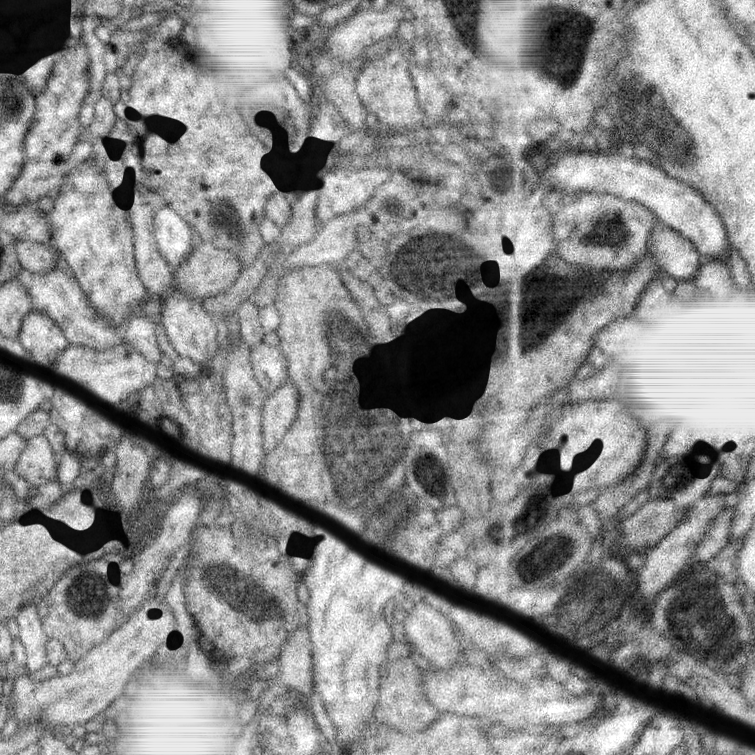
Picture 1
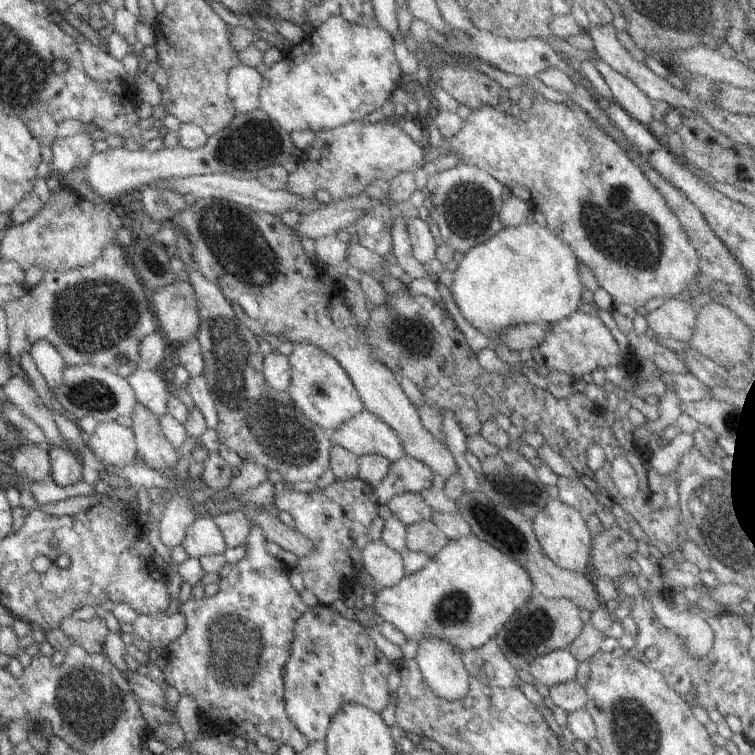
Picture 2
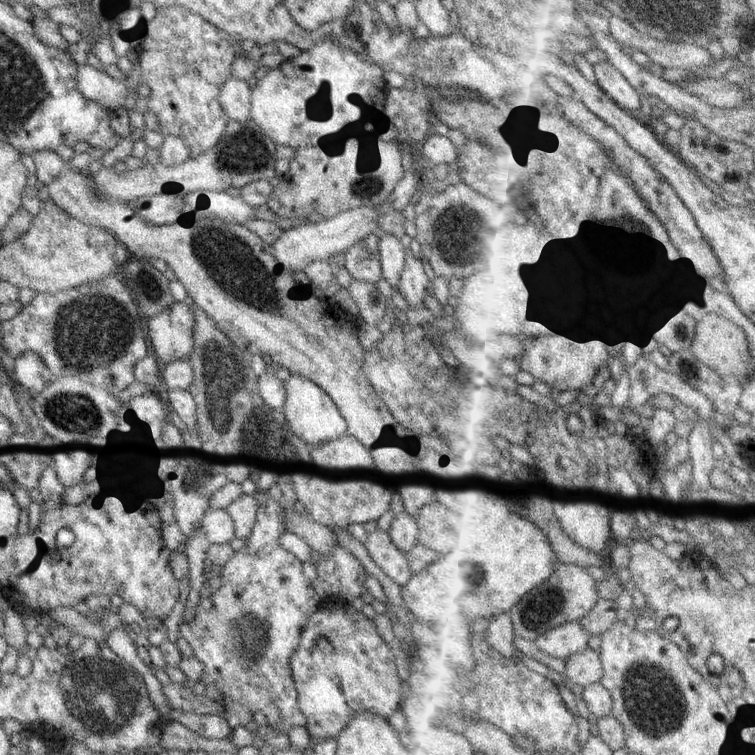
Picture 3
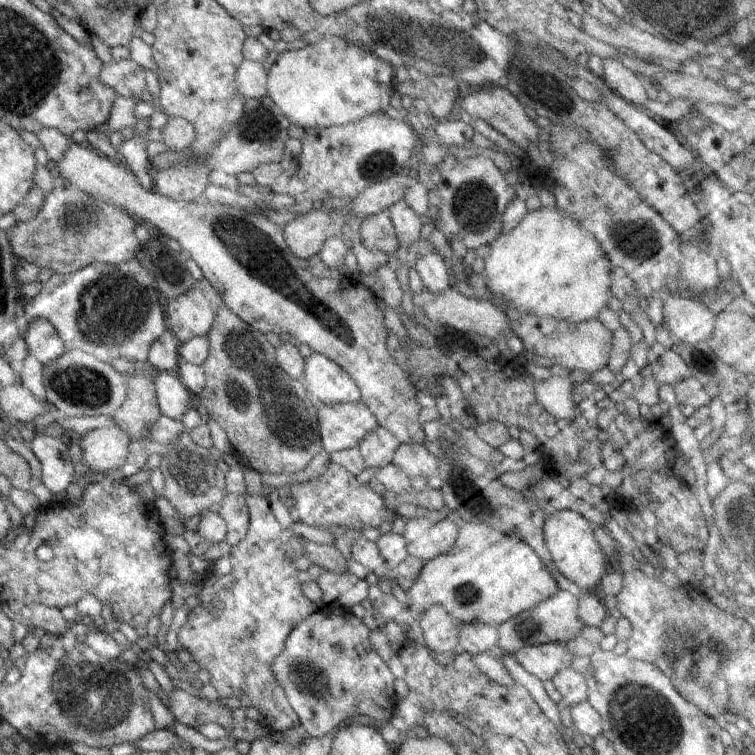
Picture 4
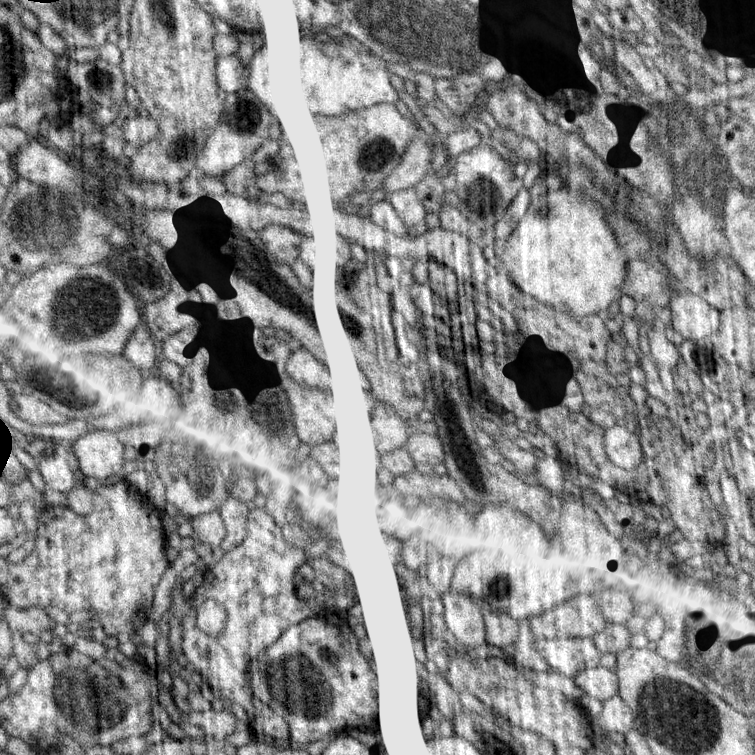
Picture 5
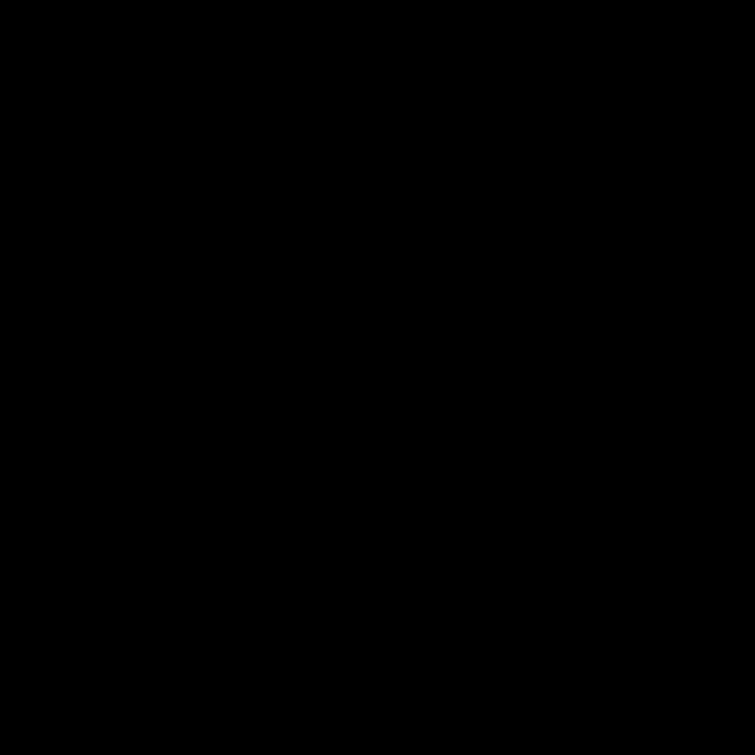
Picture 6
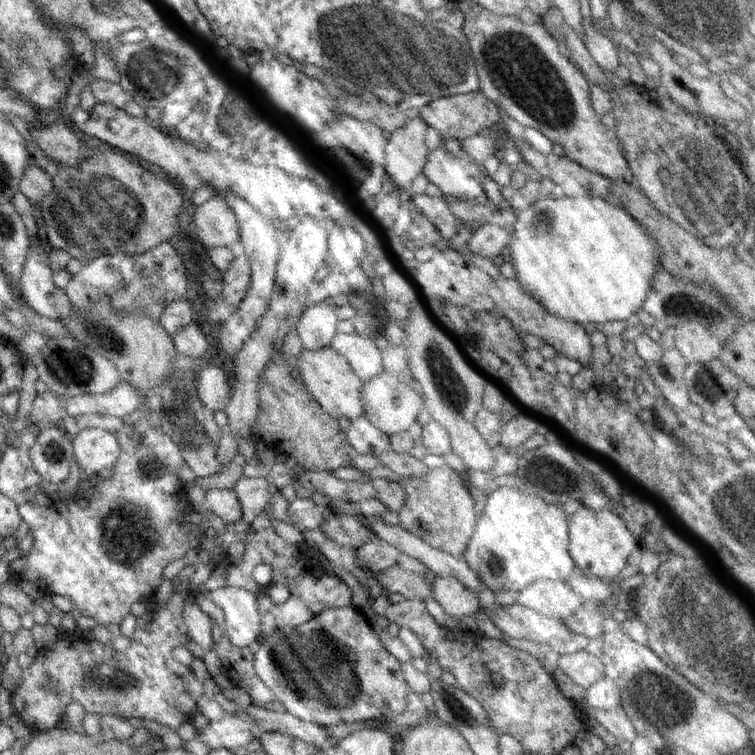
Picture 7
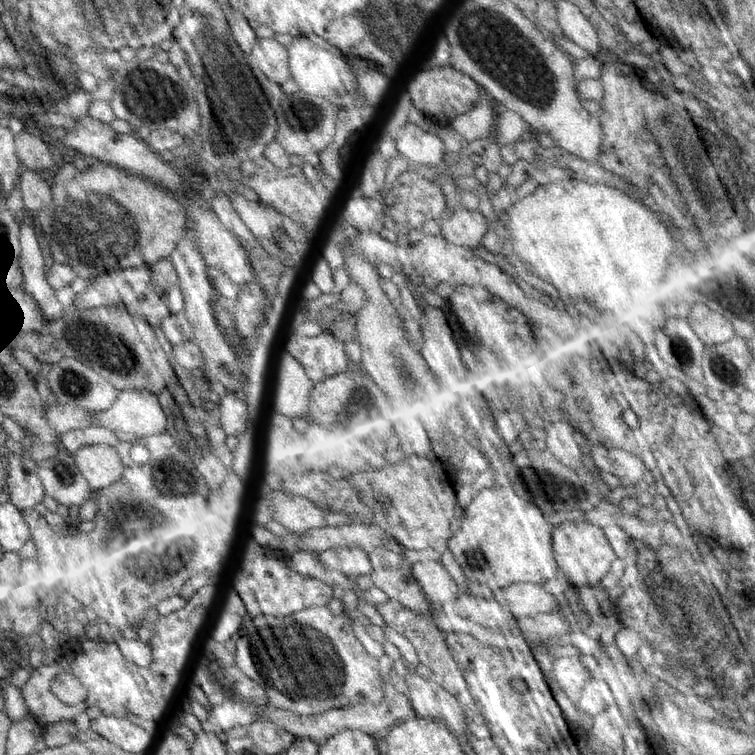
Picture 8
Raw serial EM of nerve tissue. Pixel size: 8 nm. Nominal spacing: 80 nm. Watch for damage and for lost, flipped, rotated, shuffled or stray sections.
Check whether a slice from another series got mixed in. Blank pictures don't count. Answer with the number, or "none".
1

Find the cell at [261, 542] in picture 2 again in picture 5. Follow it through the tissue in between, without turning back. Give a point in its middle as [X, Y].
[252, 582]

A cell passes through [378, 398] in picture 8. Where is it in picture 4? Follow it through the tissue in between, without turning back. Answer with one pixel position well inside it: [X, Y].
[378, 447]

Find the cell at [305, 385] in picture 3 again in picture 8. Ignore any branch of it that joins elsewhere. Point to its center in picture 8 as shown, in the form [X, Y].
[323, 357]

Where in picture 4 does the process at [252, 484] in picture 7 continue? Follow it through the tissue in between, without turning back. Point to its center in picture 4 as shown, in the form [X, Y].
[233, 510]

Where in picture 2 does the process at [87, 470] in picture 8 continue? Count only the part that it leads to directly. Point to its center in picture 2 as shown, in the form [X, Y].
[112, 443]

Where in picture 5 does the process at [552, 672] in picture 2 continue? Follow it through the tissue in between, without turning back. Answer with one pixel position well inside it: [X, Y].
[564, 656]

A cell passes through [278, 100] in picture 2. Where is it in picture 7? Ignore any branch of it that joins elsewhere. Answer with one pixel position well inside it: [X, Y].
[298, 107]

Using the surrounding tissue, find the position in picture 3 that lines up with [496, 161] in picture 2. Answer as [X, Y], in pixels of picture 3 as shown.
[486, 185]

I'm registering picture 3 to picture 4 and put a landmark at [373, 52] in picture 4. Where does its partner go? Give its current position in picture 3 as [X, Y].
[360, 68]

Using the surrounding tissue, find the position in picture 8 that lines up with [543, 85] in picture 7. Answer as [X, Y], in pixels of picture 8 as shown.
[523, 69]

